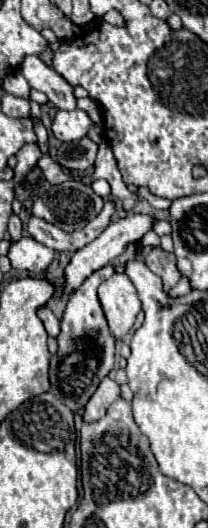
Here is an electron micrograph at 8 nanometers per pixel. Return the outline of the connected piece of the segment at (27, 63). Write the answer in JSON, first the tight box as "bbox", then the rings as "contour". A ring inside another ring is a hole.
{"bbox":[19,57,75,111],"contour":[[[25,57],[19,65],[19,71],[29,81],[29,85],[37,91],[43,91],[55,107],[65,111],[75,109],[73,87],[53,67],[45,65],[39,57]]]}

